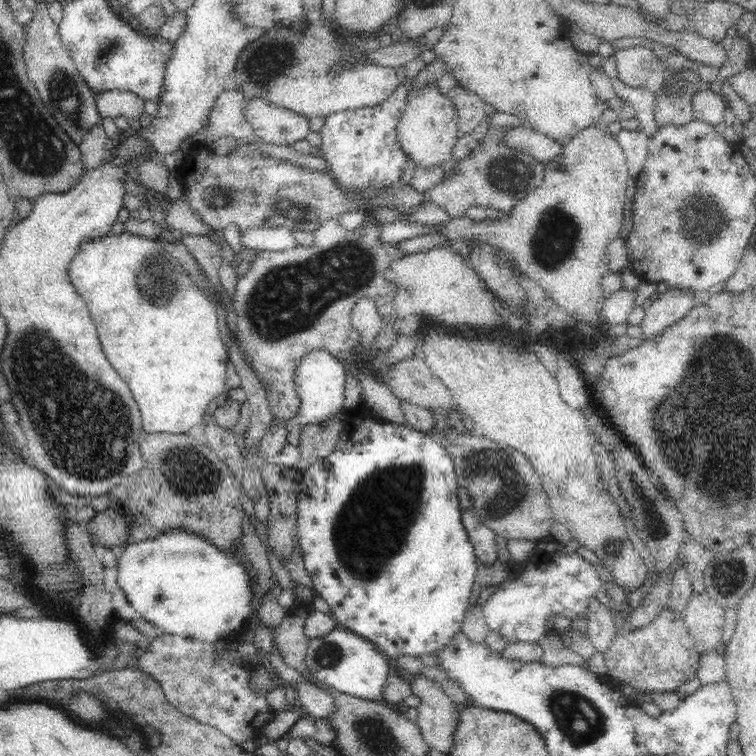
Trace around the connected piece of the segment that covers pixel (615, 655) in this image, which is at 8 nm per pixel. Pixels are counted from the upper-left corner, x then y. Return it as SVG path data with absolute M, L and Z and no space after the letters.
M664 608L650 624L640 630L624 630L616 634L604 654L607 674L619 684L627 684L639 692L676 693L682 684L697 678L699 654L688 632L682 614Z

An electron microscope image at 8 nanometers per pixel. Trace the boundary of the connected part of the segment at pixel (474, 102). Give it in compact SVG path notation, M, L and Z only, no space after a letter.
M459 84L448 93L458 113L458 128L461 135L472 134L472 131L487 116L484 112L484 100L474 91L468 91Z

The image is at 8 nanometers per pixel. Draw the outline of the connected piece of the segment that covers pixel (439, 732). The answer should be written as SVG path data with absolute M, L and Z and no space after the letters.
M392 663L392 669L403 676L410 685L411 694L419 700L417 721L425 743L444 754L448 754L454 742L454 732L458 728L458 712L440 683L424 675L407 673Z

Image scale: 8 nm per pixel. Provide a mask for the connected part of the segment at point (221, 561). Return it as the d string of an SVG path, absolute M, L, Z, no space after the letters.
M173 530L160 534L153 540L136 541L128 545L117 560L117 566L116 582L128 604L161 634L214 643L218 639L234 638L240 630L246 629L246 616L252 610L250 579L240 565L236 552L222 552L200 536Z

